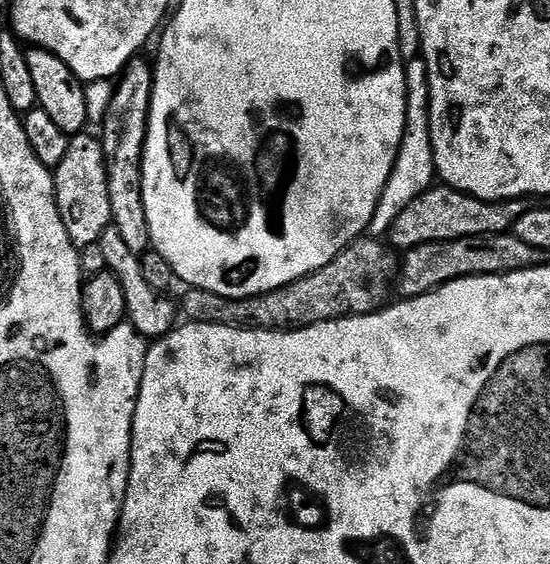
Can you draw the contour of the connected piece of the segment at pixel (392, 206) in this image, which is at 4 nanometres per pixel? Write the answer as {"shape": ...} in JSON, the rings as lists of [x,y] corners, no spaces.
{"shape":[[[423,57],[413,58],[407,63],[406,69],[408,72],[406,132],[402,136],[402,144],[398,148],[398,160],[394,160],[390,180],[386,180],[386,188],[382,188],[378,208],[374,208],[374,216],[370,216],[370,224],[366,231],[367,237],[377,240],[383,239],[391,231],[394,220],[398,220],[398,216],[402,216],[402,212],[406,212],[406,208],[410,208],[410,204],[414,204],[414,200],[418,200],[418,196],[433,189],[438,178],[434,148],[430,140],[428,65],[424,62]]]}

